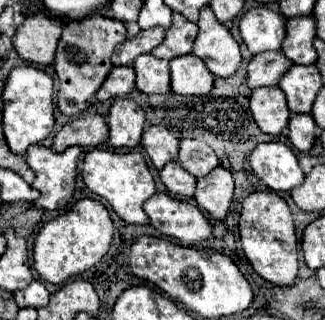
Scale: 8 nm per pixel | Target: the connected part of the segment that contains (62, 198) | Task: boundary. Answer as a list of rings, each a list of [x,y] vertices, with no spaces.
[[[39,144],[29,146],[27,164],[35,172],[35,180],[31,186],[41,192],[41,198],[33,202],[37,208],[59,210],[73,200],[79,154],[81,154],[79,146],[67,148],[61,154]]]

